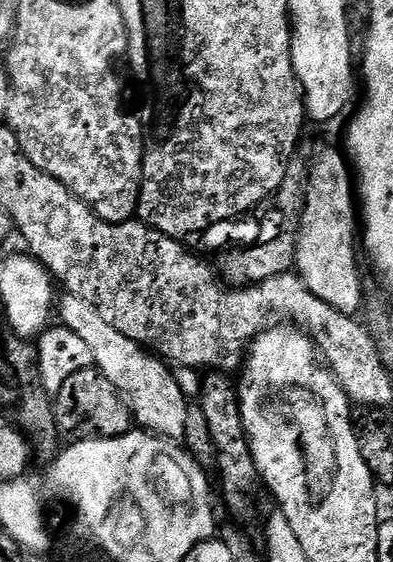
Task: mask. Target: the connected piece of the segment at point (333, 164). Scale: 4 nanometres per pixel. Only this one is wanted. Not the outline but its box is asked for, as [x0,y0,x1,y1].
[294,146,366,316]

